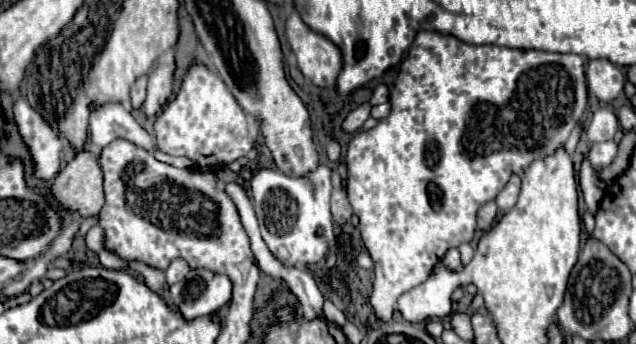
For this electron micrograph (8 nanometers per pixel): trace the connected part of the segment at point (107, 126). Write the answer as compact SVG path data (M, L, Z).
M105 103L95 107L89 115L91 141L99 147L107 147L115 139L131 141L147 151L157 151L153 137L137 125L131 111L121 103Z

